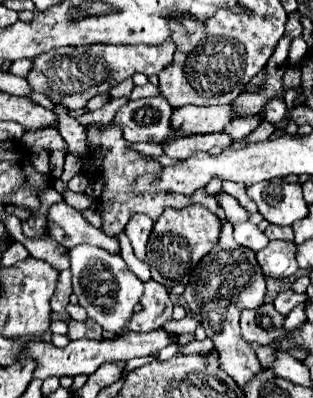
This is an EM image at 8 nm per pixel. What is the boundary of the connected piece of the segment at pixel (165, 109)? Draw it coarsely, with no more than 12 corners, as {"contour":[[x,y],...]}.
{"contour":[[163,96],[127,102],[113,120],[123,138],[169,144],[181,138]]}

